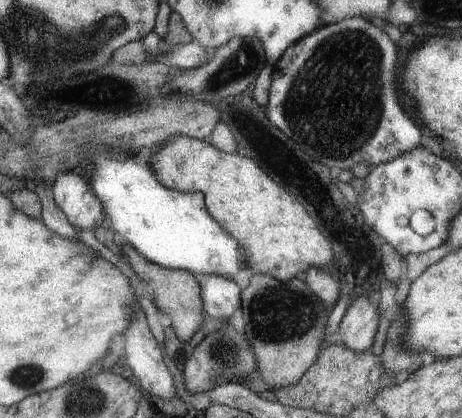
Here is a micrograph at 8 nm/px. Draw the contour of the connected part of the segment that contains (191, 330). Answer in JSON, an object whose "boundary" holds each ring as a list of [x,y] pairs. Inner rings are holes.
{"boundary":[[[128,241],[120,246],[120,250],[122,250],[129,264],[132,265],[134,272],[150,286],[159,308],[171,316],[171,324],[178,338],[184,342],[197,338],[199,326],[206,318],[206,312],[204,312],[201,286],[196,274],[184,269],[171,269],[153,263]]]}

